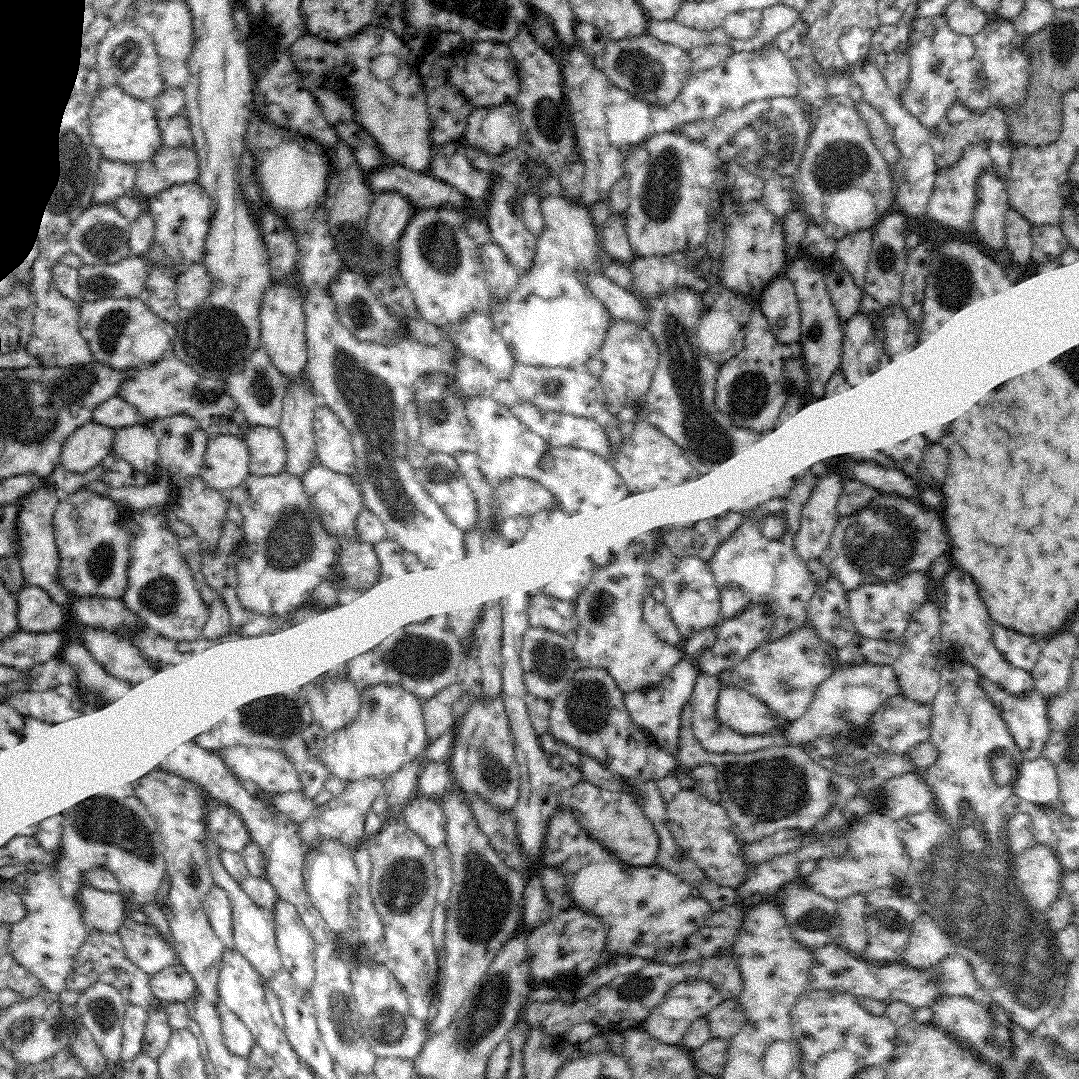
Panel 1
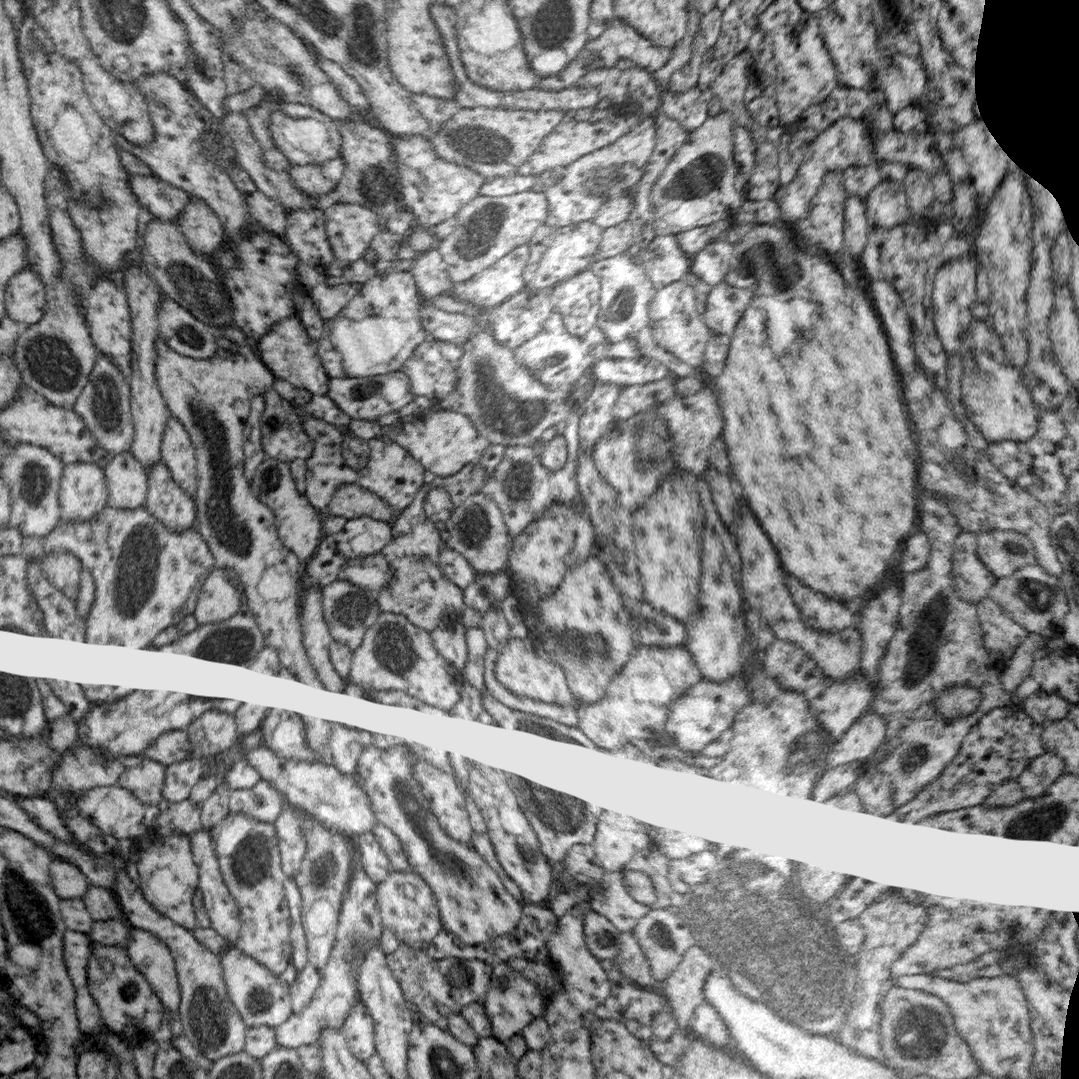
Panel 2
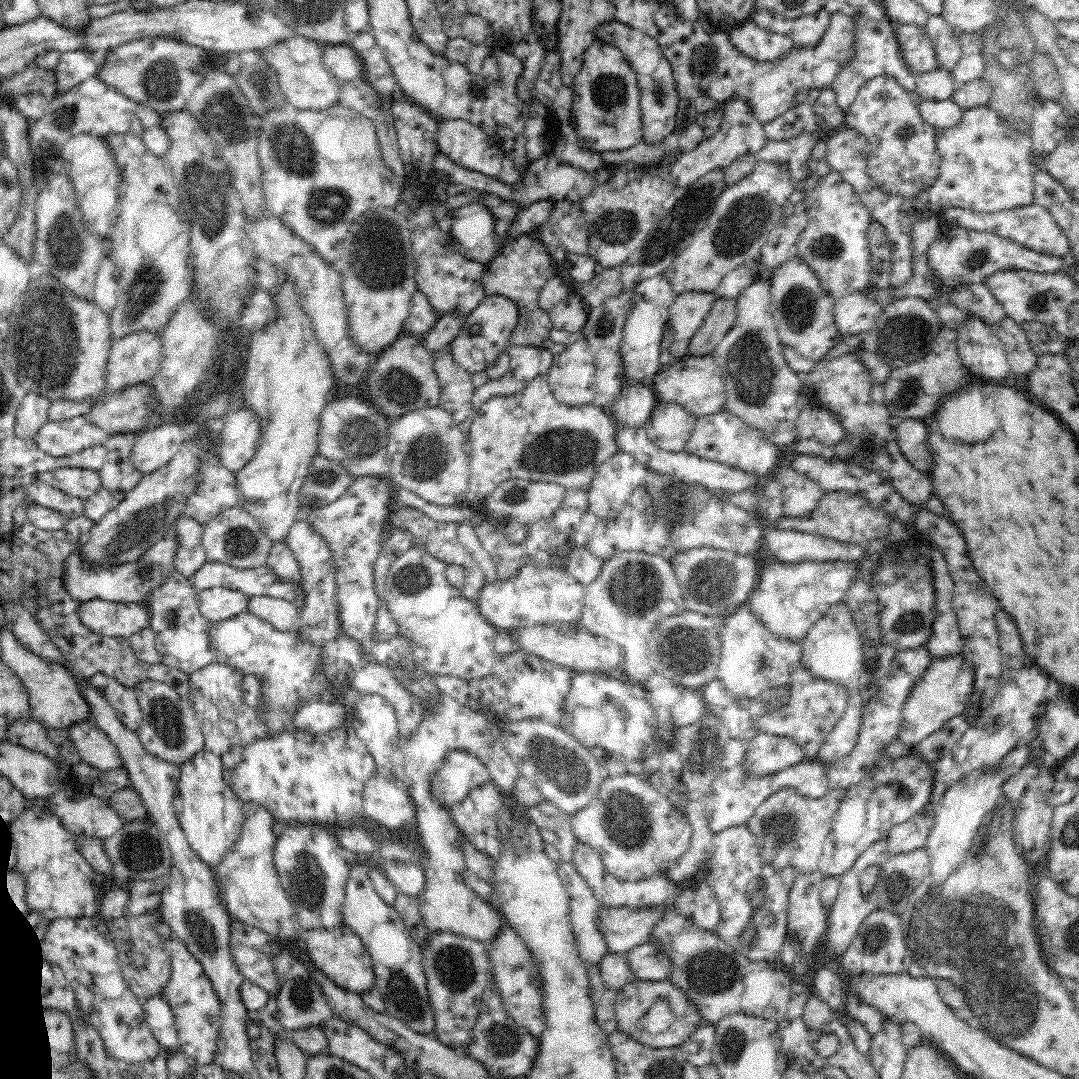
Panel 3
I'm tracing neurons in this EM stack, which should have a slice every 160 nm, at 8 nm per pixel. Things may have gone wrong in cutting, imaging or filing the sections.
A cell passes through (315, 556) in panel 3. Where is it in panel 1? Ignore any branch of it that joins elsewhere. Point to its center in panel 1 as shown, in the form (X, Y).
(335, 451)

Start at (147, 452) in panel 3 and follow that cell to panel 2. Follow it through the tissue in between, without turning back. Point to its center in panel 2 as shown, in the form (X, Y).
(26, 298)

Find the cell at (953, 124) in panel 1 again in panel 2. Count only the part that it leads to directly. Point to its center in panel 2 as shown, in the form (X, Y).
(798, 137)

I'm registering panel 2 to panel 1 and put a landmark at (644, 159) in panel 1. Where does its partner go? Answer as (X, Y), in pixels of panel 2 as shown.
(473, 209)

